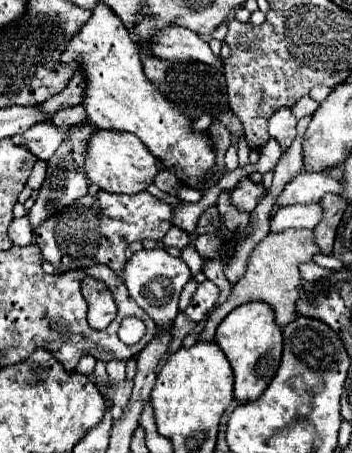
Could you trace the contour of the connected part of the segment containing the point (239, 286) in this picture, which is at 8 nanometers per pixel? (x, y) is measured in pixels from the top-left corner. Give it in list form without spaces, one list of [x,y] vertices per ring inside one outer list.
[[[287,229],[285,233],[269,233],[259,245],[257,249],[251,253],[251,259],[247,263],[247,271],[245,275],[235,283],[229,299],[221,305],[217,305],[211,313],[209,319],[205,323],[205,329],[199,333],[197,341],[213,341],[215,329],[219,327],[219,323],[225,319],[225,315],[229,315],[235,307],[249,303],[249,301],[263,301],[267,305],[271,305],[271,309],[275,311],[275,321],[277,325],[287,325],[293,317],[295,317],[295,301],[299,299],[299,289],[301,289],[301,277],[299,277],[299,269],[297,265],[311,261],[313,255],[317,255],[319,249],[313,241],[313,231],[311,229]]]

